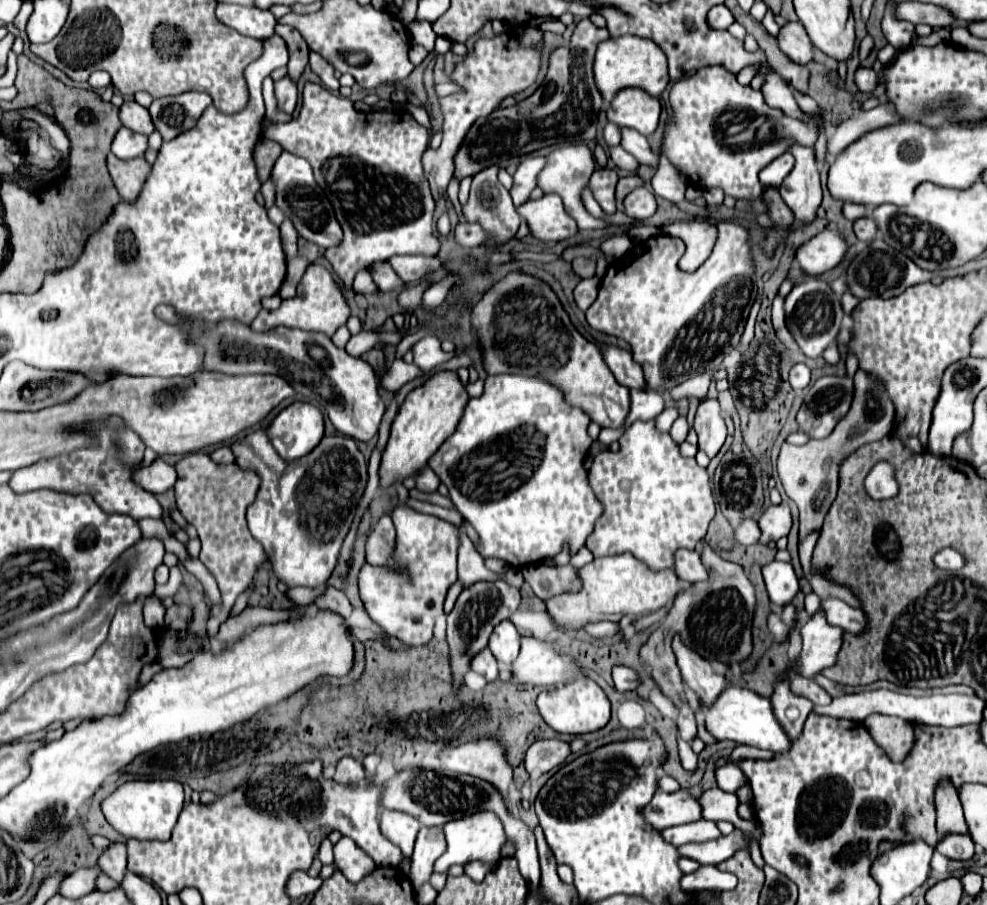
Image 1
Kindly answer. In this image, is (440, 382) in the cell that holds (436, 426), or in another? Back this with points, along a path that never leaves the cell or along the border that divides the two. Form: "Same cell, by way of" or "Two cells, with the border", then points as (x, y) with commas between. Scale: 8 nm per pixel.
Same cell, by way of (441, 402)

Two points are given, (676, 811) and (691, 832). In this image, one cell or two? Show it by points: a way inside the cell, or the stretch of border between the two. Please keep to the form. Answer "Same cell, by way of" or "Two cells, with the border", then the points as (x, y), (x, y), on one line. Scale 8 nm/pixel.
Two cells, with the border (659, 830), (666, 829), (667, 827), (684, 825), (685, 823), (692, 823), (693, 821), (698, 821), (702, 818)

